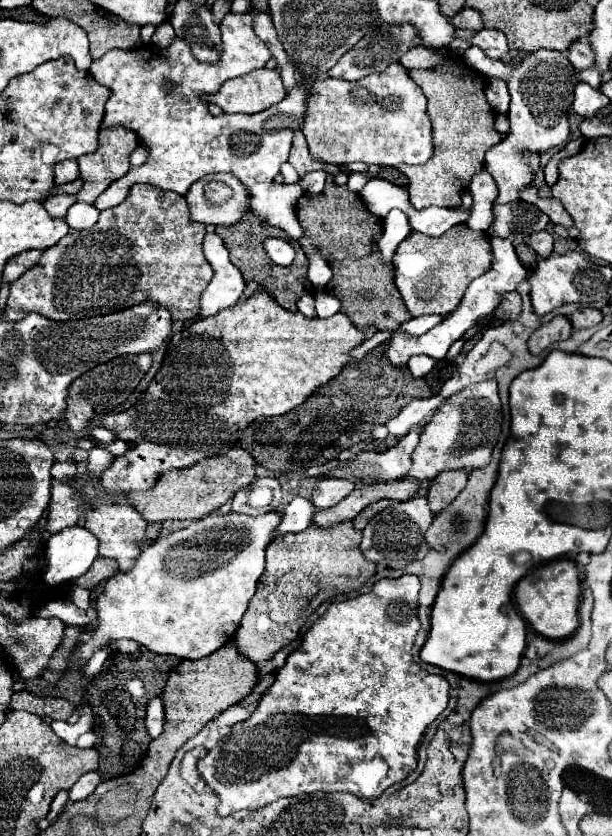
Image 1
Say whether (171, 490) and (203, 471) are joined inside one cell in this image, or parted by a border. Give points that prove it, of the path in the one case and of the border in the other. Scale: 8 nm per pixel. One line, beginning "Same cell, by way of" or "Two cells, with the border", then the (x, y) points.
Same cell, by way of (188, 482)

